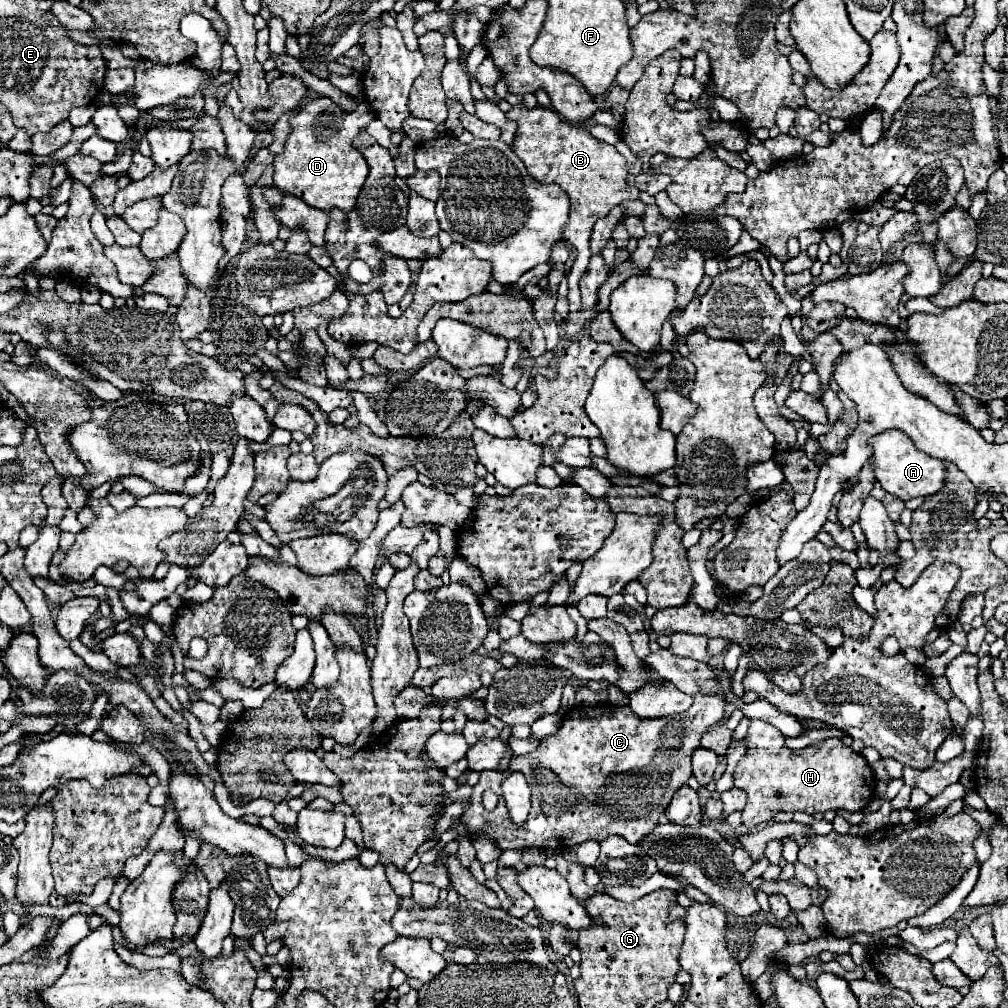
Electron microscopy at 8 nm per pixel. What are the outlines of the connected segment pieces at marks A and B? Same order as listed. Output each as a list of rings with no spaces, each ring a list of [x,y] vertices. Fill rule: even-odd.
[[[901,430],[881,432],[881,436],[869,440],[869,446],[873,448],[869,464],[875,472],[877,482],[883,486],[885,492],[897,496],[899,500],[907,502],[915,496],[931,496],[943,486],[943,478],[947,474],[943,462],[939,458],[931,458],[925,452],[919,452],[913,446],[913,442],[905,436],[905,432]]]
[[[523,104],[513,106],[505,116],[517,122],[517,136],[511,144],[511,150],[519,156],[519,160],[525,164],[529,176],[533,176],[541,184],[559,184],[571,200],[569,220],[565,222],[565,228],[561,232],[561,240],[569,242],[577,250],[575,264],[569,272],[569,308],[575,312],[581,308],[579,298],[579,278],[587,270],[587,262],[591,258],[589,250],[589,236],[593,230],[593,224],[607,216],[609,210],[623,200],[629,200],[629,184],[627,184],[627,166],[625,158],[609,144],[597,140],[587,132],[583,126],[563,120],[561,114],[555,110],[535,106],[525,108]]]

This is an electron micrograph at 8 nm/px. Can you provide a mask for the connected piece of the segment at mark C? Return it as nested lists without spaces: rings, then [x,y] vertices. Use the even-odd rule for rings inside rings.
[[[695,694],[695,702],[689,710],[677,716],[663,716],[661,720],[637,720],[629,706],[613,708],[613,704],[603,706],[575,706],[563,718],[561,728],[545,738],[535,752],[513,756],[511,772],[521,772],[533,792],[533,806],[529,818],[523,826],[511,822],[505,808],[505,800],[499,798],[499,804],[493,812],[483,810],[481,792],[491,788],[501,794],[503,774],[497,770],[483,772],[479,784],[473,786],[471,806],[463,814],[463,824],[471,834],[487,834],[495,840],[501,850],[519,850],[519,848],[553,848],[565,850],[567,846],[583,844],[585,840],[605,840],[609,836],[621,836],[631,844],[643,840],[657,826],[659,816],[669,806],[673,794],[687,784],[691,776],[691,756],[699,748],[701,736],[715,724],[723,720],[725,700],[721,696]],[[617,776],[637,776],[649,792],[645,800],[645,816],[609,816],[609,808],[601,804],[601,788],[607,788],[609,782],[617,782]],[[565,788],[577,788],[577,794],[565,794]]]

